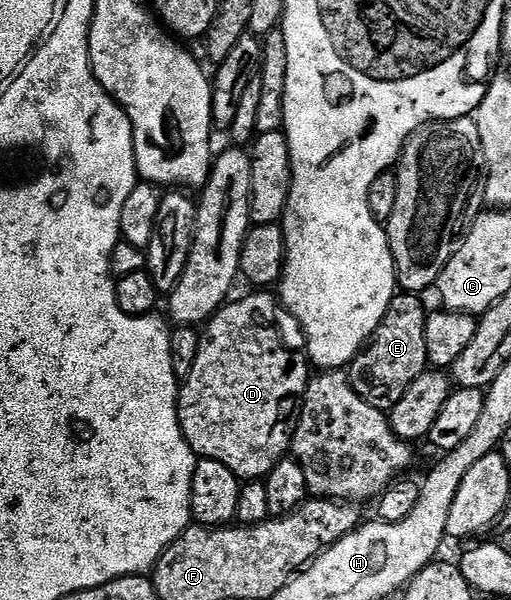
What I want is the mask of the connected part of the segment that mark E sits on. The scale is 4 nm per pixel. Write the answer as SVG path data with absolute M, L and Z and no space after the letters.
M395 294L380 326L370 335L366 347L348 365L350 385L354 387L356 394L360 394L360 398L364 398L364 402L368 402L372 406L383 410L394 408L396 402L400 402L400 398L404 398L408 386L412 386L412 382L416 382L416 378L420 378L420 374L427 371L424 330L426 329L428 308L425 308L418 300L421 299L414 294Z

